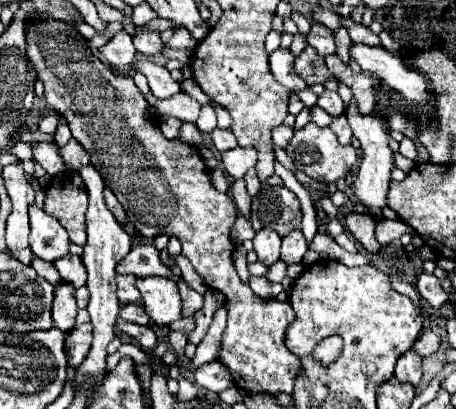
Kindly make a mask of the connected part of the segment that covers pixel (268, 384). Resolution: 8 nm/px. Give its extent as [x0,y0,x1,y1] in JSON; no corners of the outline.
[26,19,300,393]

